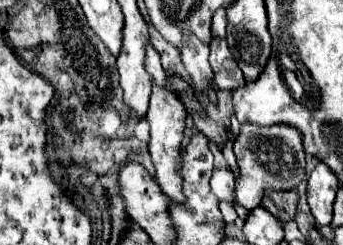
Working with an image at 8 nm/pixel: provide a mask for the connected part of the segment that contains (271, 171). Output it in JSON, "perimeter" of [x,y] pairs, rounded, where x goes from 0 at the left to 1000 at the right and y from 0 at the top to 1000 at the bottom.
{"perimeter":[[[714,502],[703,510],[703,543],[679,584],[679,616],[703,690],[697,771],[685,771],[691,829],[726,861],[755,837],[773,771],[860,771],[889,714],[889,616],[878,592],[878,551],[854,518],[755,518]]]}

